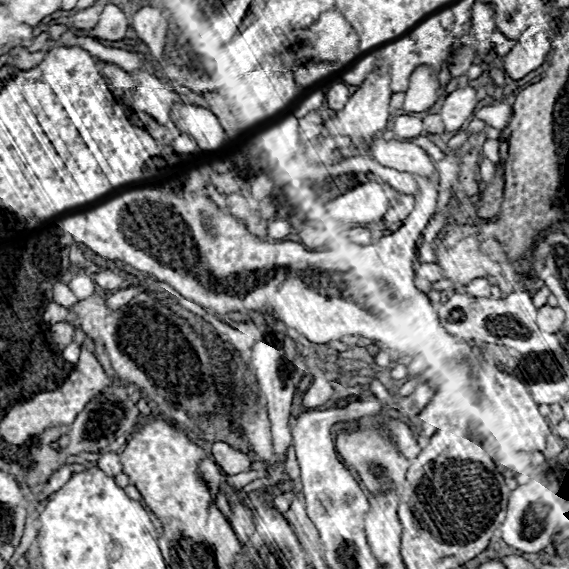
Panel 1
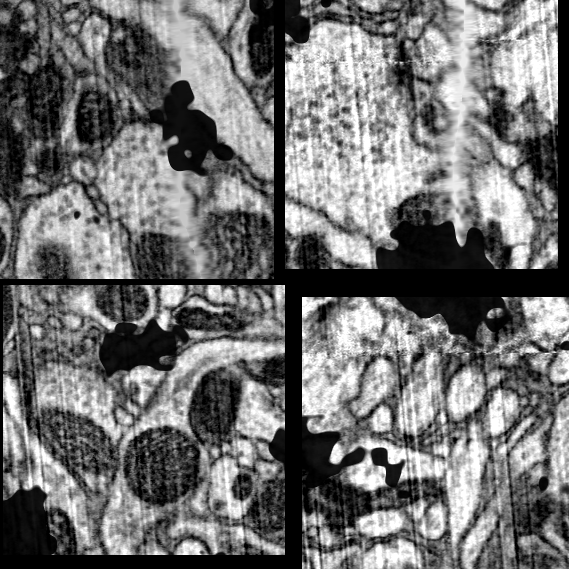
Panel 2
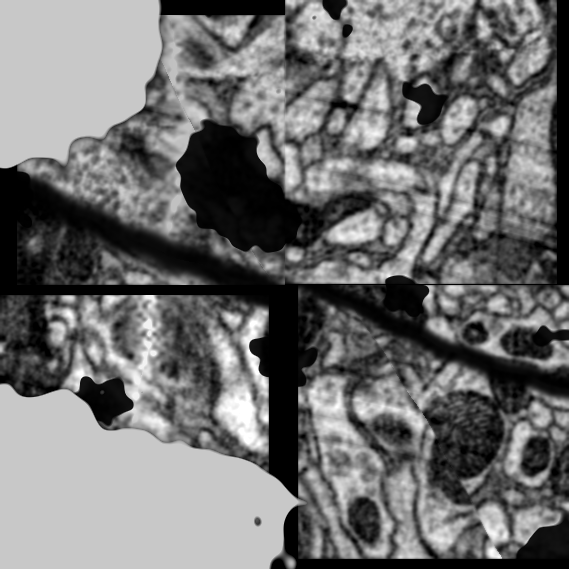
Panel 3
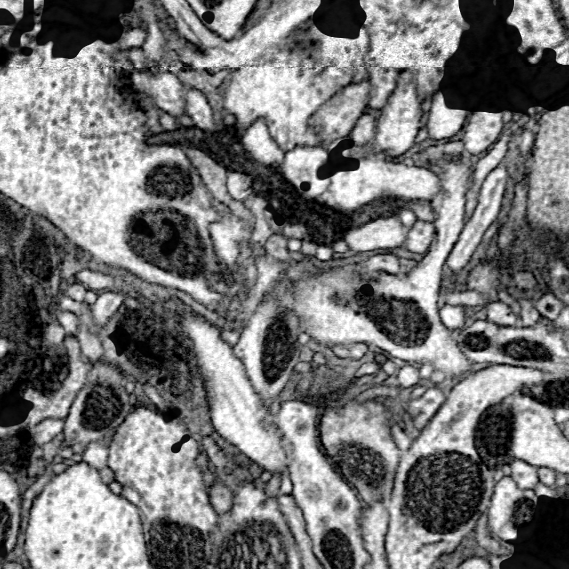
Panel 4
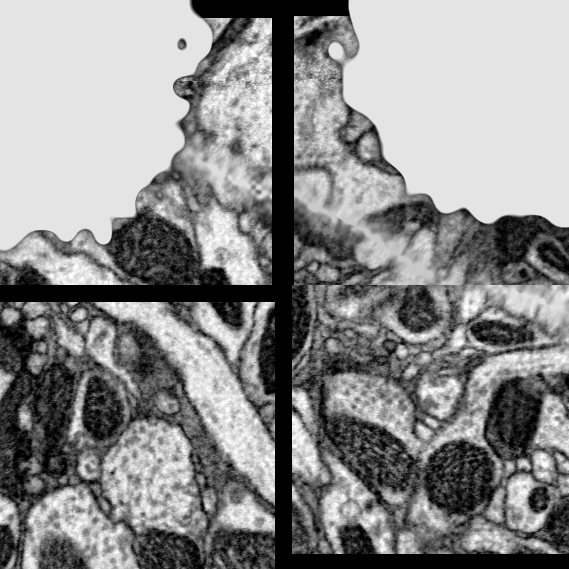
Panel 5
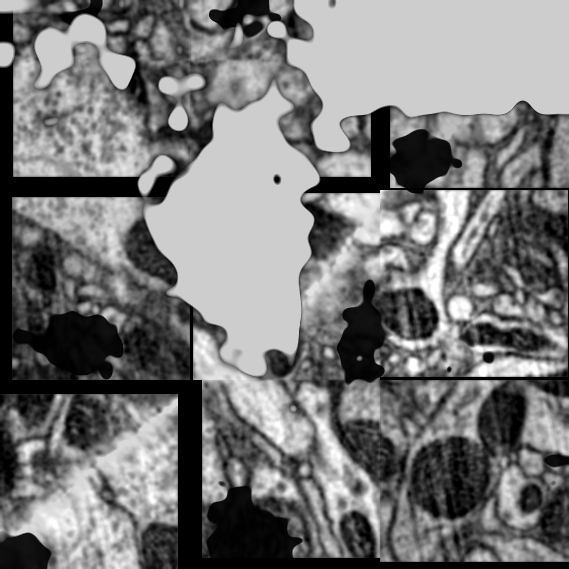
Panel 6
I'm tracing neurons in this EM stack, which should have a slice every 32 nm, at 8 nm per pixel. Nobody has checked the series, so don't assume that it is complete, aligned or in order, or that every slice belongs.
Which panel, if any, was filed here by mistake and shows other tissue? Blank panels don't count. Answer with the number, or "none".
none

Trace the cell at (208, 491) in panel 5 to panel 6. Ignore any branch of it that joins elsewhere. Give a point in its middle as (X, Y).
(237, 472)

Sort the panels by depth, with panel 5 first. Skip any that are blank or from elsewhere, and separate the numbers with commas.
5, 2, 6, 4, 3, 1

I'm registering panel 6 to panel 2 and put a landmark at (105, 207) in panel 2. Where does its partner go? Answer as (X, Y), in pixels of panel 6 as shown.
(109, 493)

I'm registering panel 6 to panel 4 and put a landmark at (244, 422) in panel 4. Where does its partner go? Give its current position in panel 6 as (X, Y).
(263, 404)

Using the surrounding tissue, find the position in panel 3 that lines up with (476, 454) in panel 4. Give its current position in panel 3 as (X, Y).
(493, 396)

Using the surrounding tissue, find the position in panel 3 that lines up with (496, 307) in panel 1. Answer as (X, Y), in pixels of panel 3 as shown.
(516, 324)

